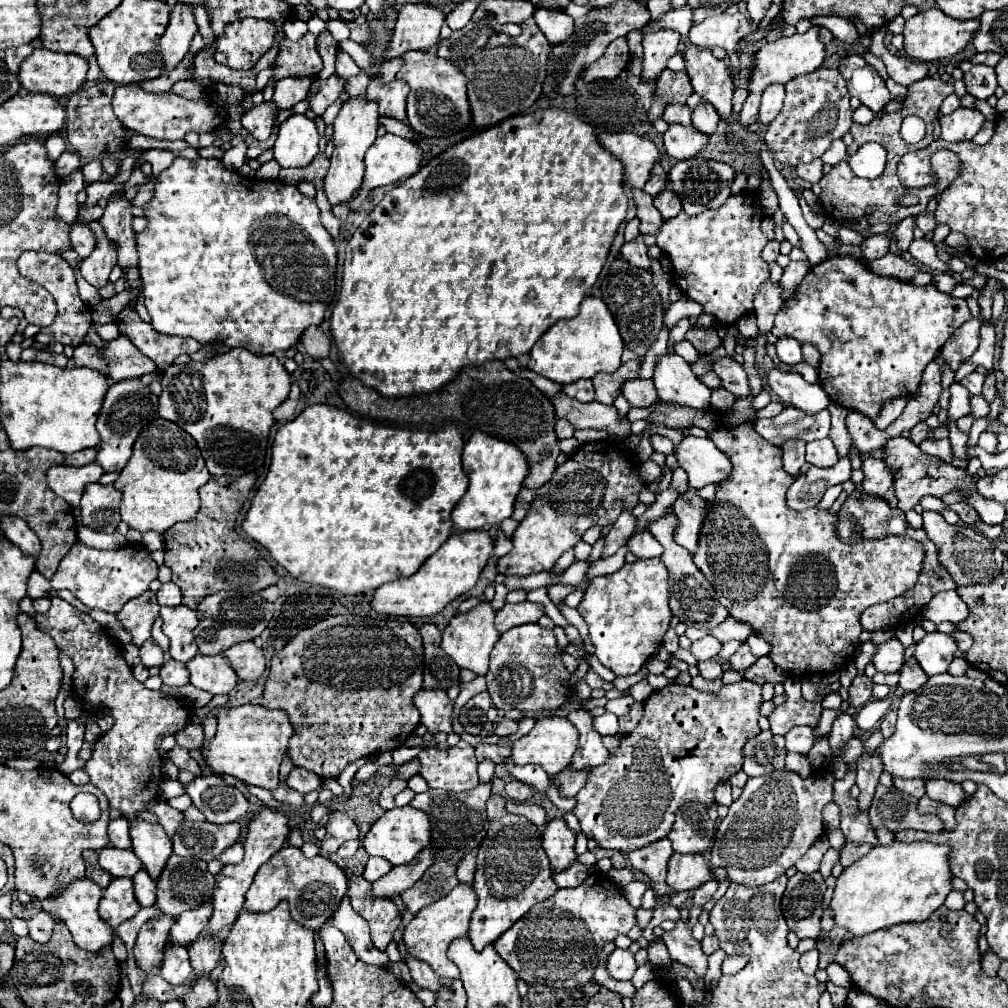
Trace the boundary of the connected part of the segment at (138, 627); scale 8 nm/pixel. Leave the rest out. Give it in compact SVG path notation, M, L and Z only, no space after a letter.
M147 590L139 598L129 600L117 612L117 620L131 634L131 642L135 646L141 646L151 638L151 628L157 616L159 616L159 604L155 600L155 592L151 590Z

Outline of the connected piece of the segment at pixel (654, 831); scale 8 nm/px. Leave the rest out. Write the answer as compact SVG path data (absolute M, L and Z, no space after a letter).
M741 680L737 684L725 686L719 694L699 692L693 686L669 684L663 690L651 692L643 702L645 714L631 734L621 738L621 746L603 766L597 766L593 780L577 794L577 806L573 814L579 818L581 830L597 840L601 848L615 848L619 852L631 852L643 848L659 838L665 838L673 826L675 810L689 800L697 800L709 806L713 790L719 782L729 780L741 770L743 754L741 748L745 740L759 734L759 706L763 704L761 686L751 680Z

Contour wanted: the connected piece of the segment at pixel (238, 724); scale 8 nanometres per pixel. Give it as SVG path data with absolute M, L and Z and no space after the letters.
M245 704L239 708L225 708L217 714L217 732L205 750L205 760L213 772L231 774L245 784L261 786L267 790L279 784L279 764L287 750L295 726L283 710L269 710L257 704Z

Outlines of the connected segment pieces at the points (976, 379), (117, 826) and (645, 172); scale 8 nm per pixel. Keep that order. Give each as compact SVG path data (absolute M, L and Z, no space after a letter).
M971 372L969 376L965 376L965 378L961 380L961 384L963 384L971 394L981 394L983 382L985 382L985 376L981 376L981 374L977 374L977 372Z
M125 818L111 820L109 822L109 838L111 838L111 846L115 846L115 848L131 848L129 822Z
M605 132L599 136L599 142L607 152L623 162L623 186L627 190L643 188L651 174L651 166L659 160L657 146L633 132Z

